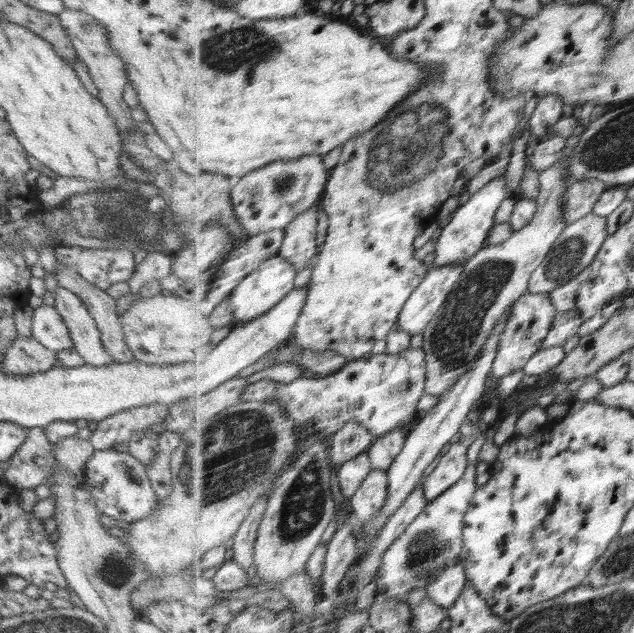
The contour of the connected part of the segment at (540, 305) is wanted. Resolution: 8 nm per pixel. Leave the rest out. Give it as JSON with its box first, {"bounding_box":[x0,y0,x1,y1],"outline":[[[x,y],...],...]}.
{"bounding_box":[494,290,558,378],"outline":[[[530,290],[513,306],[513,318],[509,320],[509,328],[502,335],[501,348],[498,351],[497,363],[494,364],[494,378],[504,376],[517,370],[523,370],[533,356],[543,349],[544,341],[554,326],[558,316],[557,306],[551,293],[534,294]]]}

